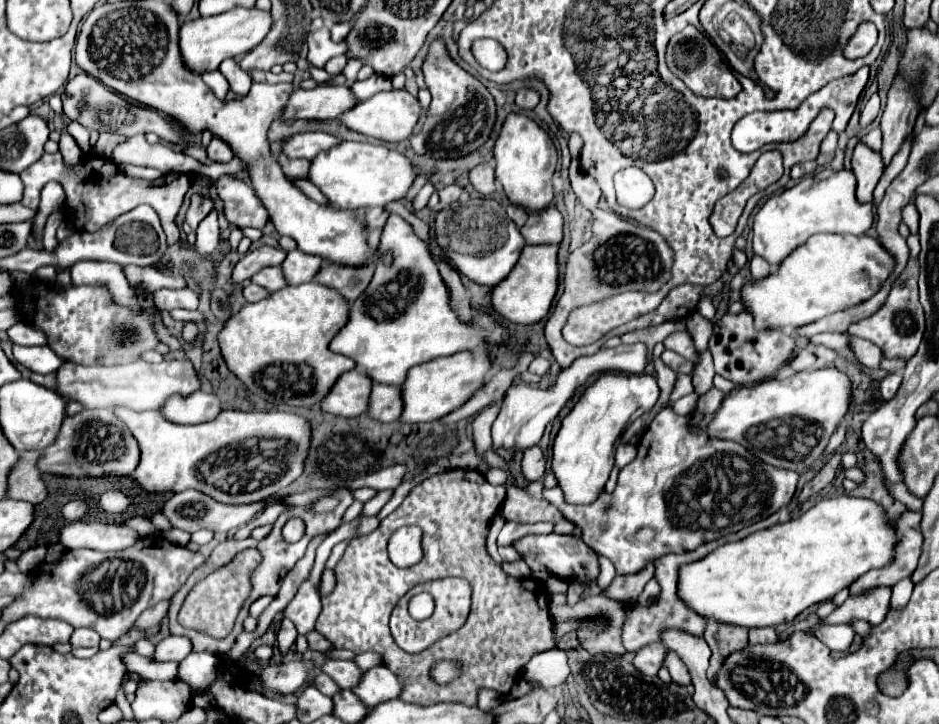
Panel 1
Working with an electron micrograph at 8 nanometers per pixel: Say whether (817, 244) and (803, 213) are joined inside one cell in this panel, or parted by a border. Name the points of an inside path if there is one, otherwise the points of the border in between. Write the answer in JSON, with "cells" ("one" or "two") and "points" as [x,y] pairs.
{"cells":"two","points":[[774,269],[778,268],[780,263],[800,245],[806,243],[812,235],[827,233],[860,236],[866,234]]}

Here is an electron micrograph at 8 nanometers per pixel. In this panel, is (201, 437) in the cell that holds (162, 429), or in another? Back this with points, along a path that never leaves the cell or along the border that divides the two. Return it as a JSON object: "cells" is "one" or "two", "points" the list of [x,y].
{"cells":"one","points":[[181,440]]}

